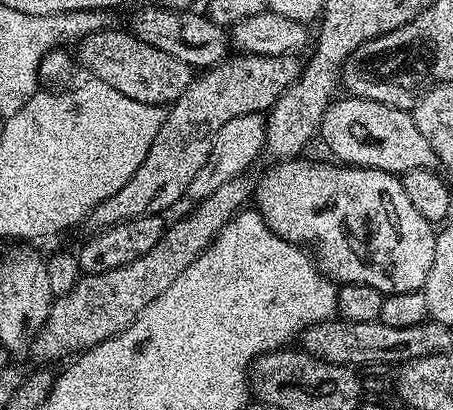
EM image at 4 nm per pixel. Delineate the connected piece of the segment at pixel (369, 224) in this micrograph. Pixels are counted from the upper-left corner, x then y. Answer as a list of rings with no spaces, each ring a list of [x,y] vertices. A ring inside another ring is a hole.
[[[294,158],[274,163],[274,168],[269,168],[262,174],[261,180],[255,184],[255,208],[264,217],[270,229],[279,234],[284,240],[289,240],[292,244],[308,246],[315,253],[315,259],[322,272],[334,282],[346,284],[347,282],[363,282],[363,286],[375,286],[375,290],[384,292],[419,292],[422,291],[431,274],[431,262],[435,262],[435,235],[434,225],[425,221],[423,214],[411,206],[411,201],[407,199],[407,193],[403,191],[400,179],[394,173],[375,170],[374,168],[354,168],[346,166],[340,162],[333,164],[312,164],[306,158]]]

